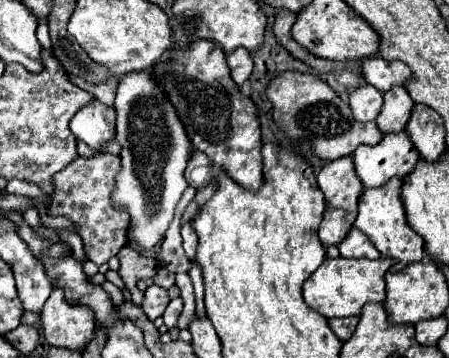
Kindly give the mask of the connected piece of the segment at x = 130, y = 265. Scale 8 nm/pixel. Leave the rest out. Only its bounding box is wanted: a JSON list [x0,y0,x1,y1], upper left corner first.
[117,245,157,305]

